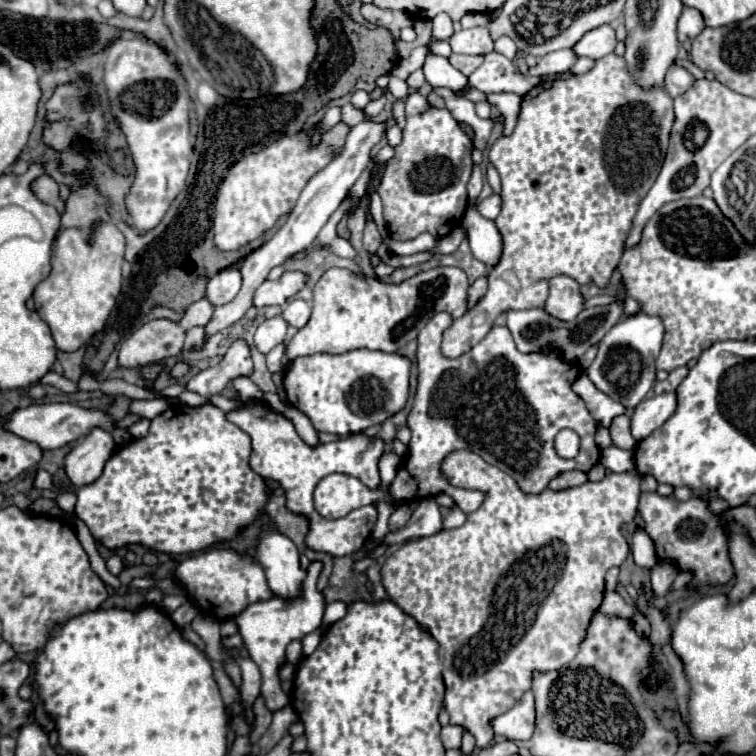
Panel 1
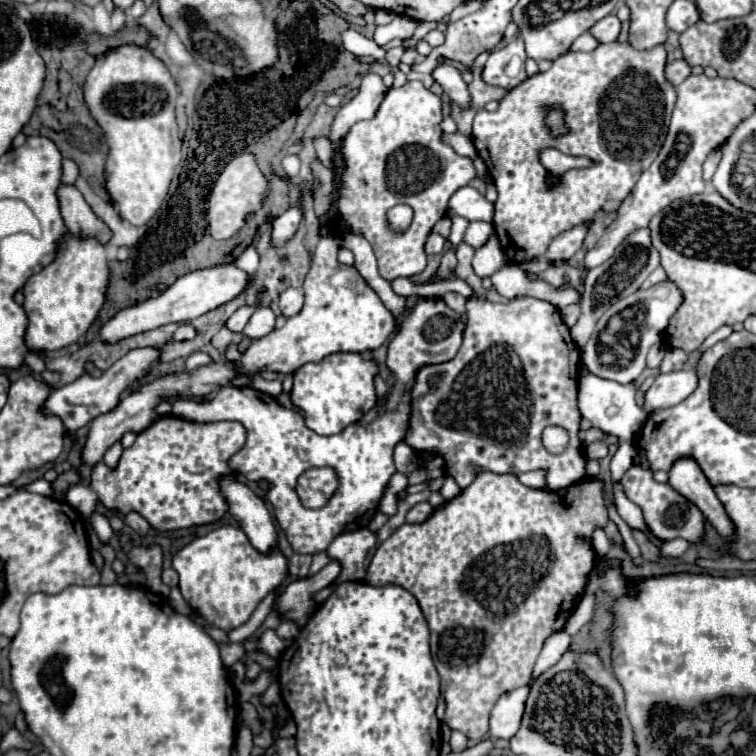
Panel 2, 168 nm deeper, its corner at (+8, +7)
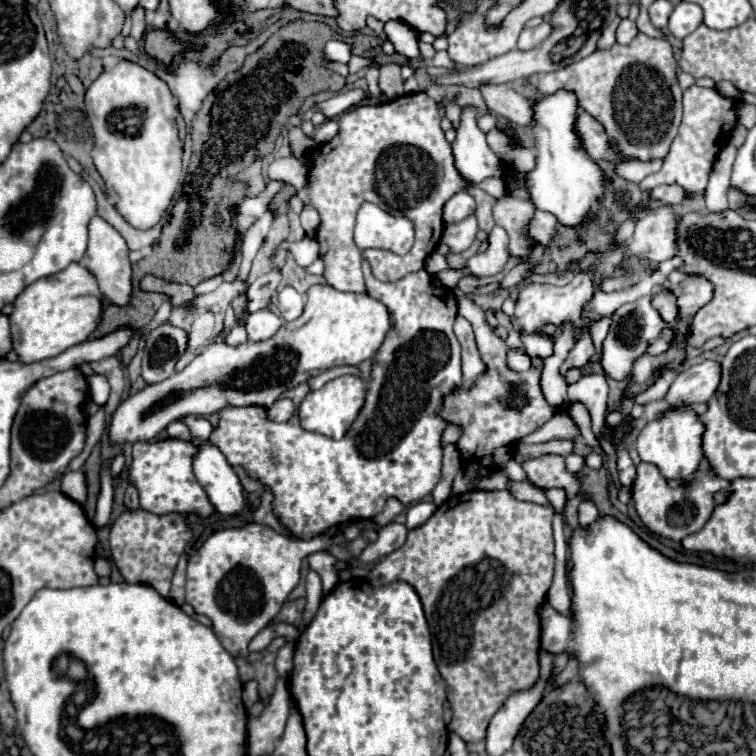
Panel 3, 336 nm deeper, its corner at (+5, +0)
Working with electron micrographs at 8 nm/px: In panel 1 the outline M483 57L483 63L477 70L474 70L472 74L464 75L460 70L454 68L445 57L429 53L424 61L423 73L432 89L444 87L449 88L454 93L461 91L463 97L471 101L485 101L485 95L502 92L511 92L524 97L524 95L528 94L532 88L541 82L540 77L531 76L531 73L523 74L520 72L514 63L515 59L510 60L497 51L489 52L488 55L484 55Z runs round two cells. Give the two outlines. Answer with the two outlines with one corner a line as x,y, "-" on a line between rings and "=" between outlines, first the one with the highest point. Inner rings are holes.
497,51
483,57
482,65
469,74
469,87
481,90
485,95
511,92
524,97
541,82
540,77
520,72
514,63
515,59
510,60
=
429,53
424,61
423,73
432,89
449,88
454,93
461,91
463,97
471,101
486,100
485,93
469,87
469,75
464,75
460,70
454,68
450,61
443,56

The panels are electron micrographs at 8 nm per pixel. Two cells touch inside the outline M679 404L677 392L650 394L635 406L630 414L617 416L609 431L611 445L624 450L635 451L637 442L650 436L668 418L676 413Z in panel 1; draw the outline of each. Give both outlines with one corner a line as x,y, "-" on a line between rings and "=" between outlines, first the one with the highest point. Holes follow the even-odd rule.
665,392
659,395
650,394
630,412
631,433
637,442
650,436
660,428
668,418
676,413
679,404
677,392
=
623,414
613,420
613,424
609,429
611,445
624,450
635,451
637,443
631,433
630,419
630,414

